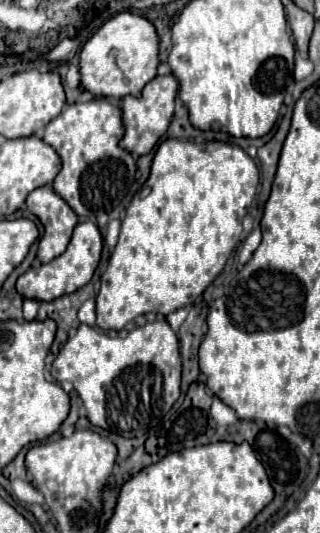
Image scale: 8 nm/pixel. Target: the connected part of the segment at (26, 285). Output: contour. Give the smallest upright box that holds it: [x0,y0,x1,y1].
[17,221,103,301]

